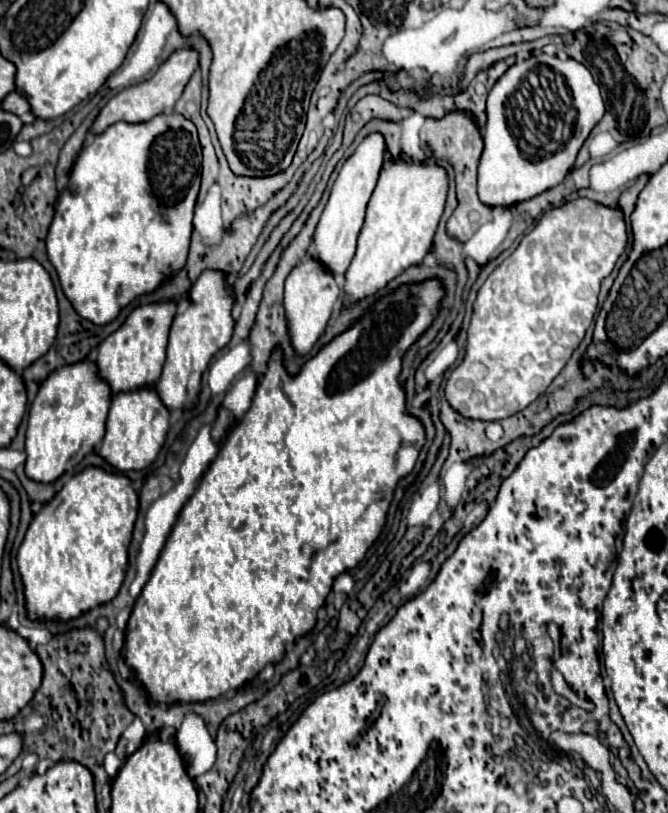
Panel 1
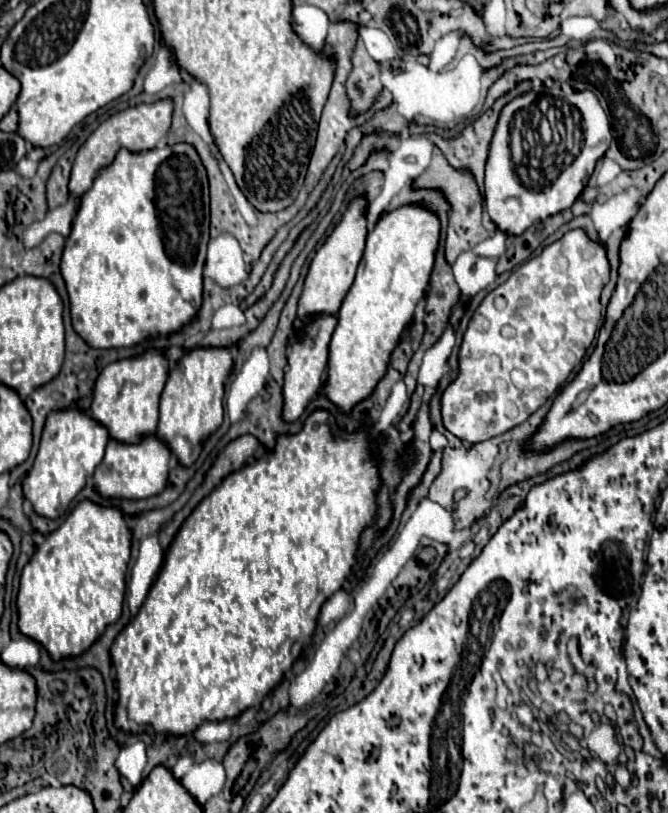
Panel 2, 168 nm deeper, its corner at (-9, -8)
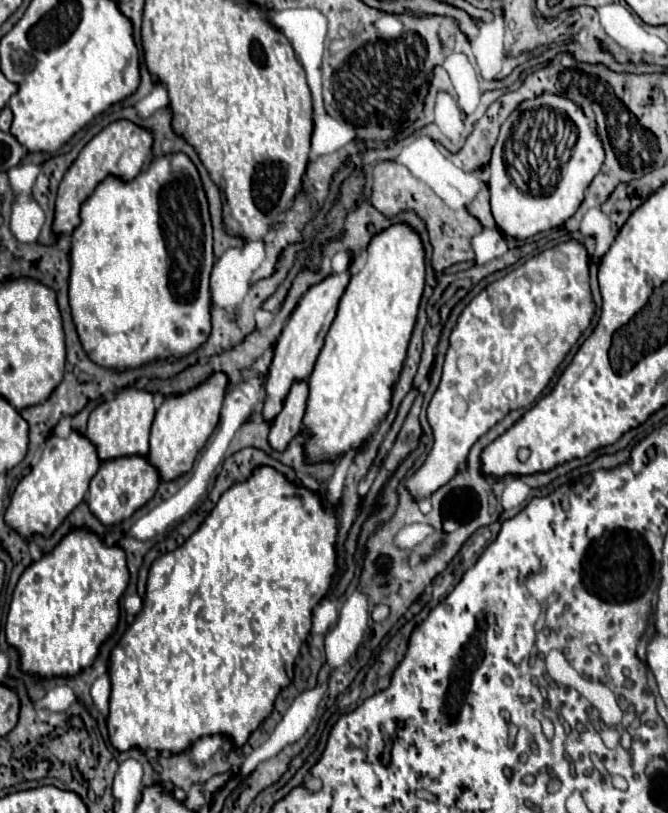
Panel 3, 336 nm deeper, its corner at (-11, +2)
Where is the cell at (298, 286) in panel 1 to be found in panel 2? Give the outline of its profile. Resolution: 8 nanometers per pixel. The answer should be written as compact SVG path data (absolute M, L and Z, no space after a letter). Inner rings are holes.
M323 316L323 318L313 318L313 322L307 326L303 338L295 344L291 344L287 348L287 364L289 368L285 368L285 386L283 386L283 420L285 422L297 422L301 418L301 414L305 412L305 408L309 406L311 400L315 400L317 392L321 390L321 374L327 366L327 358L329 358L329 340L331 340L331 334L337 326L337 318L335 316Z

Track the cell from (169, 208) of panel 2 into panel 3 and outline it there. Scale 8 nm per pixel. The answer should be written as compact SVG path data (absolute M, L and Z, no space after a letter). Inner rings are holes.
M185 152L153 158L133 180L103 178L81 206L81 224L73 230L69 258L69 306L83 350L93 362L127 370L169 354L189 354L207 340L213 228L199 172Z

